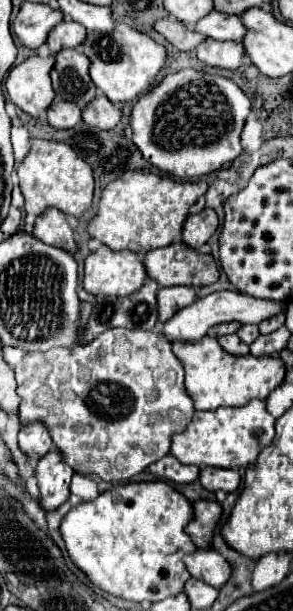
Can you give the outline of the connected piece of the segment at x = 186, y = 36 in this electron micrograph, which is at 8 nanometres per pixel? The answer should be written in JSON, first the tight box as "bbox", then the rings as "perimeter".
{"bbox":[155,17,207,51],"perimeter":[[[165,17],[155,23],[155,31],[159,31],[175,49],[179,51],[193,51],[199,43],[203,43],[207,37],[199,35],[185,23],[179,23],[175,17]]]}

